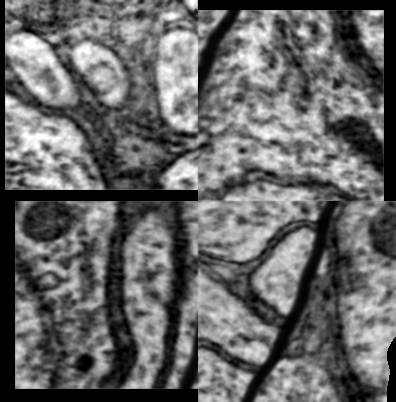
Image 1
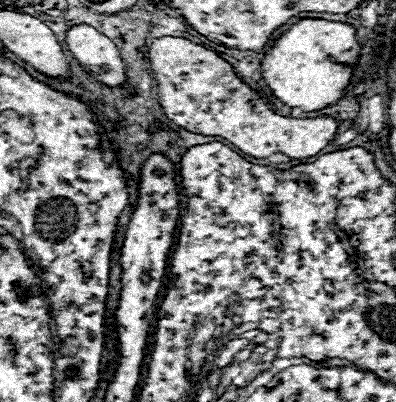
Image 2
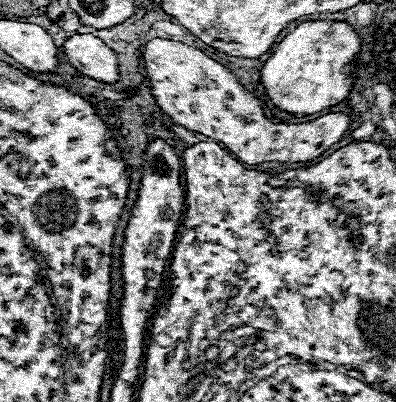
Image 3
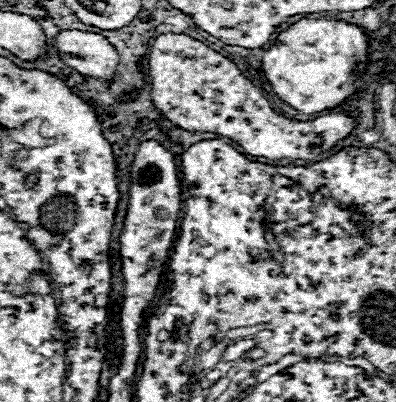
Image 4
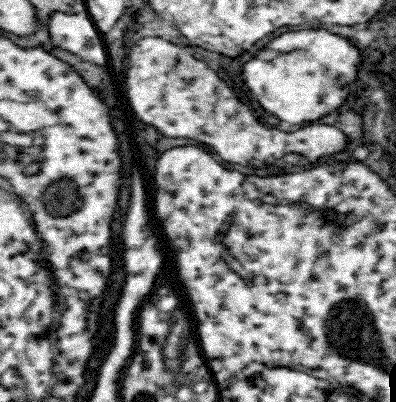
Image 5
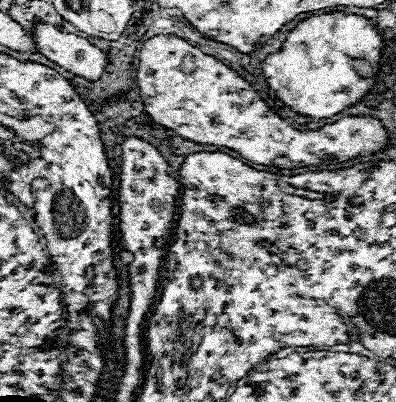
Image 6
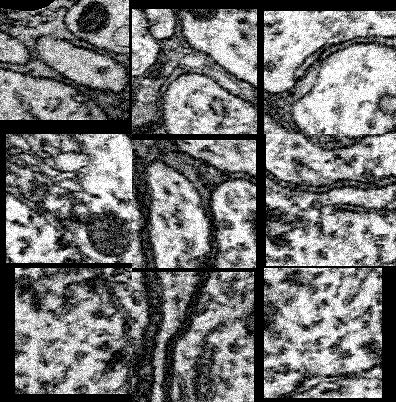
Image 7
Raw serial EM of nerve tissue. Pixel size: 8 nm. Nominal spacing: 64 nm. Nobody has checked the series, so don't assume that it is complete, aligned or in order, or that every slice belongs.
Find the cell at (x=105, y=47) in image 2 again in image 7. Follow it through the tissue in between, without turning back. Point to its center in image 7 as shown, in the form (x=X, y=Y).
(x=88, y=69)

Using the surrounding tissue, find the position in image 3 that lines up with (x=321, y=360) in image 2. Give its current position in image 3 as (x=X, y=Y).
(x=319, y=367)

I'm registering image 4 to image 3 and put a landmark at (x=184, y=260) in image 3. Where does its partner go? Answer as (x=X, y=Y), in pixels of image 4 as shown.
(x=183, y=259)

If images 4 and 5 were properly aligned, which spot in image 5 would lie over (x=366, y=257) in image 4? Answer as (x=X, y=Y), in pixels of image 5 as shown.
(x=337, y=271)

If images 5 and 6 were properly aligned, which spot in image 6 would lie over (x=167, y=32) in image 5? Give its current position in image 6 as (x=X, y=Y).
(x=178, y=29)

